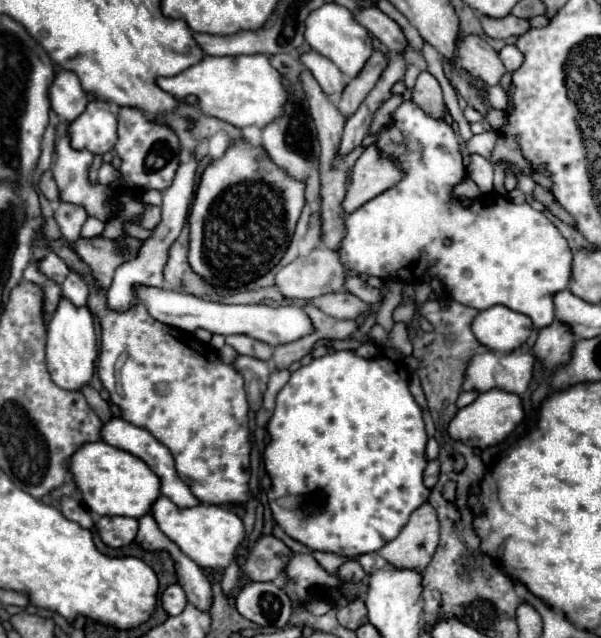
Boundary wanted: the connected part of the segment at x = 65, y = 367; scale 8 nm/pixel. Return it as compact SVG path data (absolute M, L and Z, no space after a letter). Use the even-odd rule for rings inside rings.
M62 298L58 304L58 310L54 312L50 324L48 324L48 344L46 344L46 362L48 372L52 380L64 388L64 390L82 390L92 374L94 374L94 362L98 358L96 350L96 332L94 332L94 318L86 306L74 308L70 300Z

